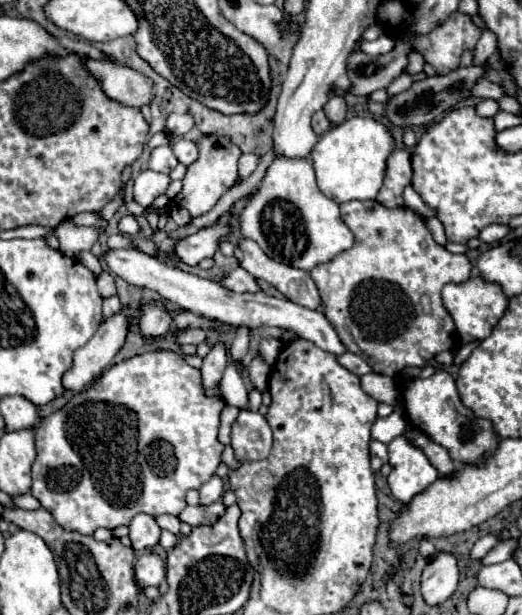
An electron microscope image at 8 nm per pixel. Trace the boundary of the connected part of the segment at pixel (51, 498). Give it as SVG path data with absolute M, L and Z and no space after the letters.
M147 351L143 355L135 355L131 359L125 359L117 365L111 365L101 373L101 377L95 379L95 385L85 389L83 393L73 395L61 409L41 417L41 421L35 427L35 447L37 447L37 459L33 463L33 485L31 485L31 495L47 509L55 521L67 529L67 531L77 531L83 535L93 535L99 527L105 529L115 529L119 525L129 525L129 521L137 513L147 513L147 515L179 515L185 509L185 493L189 489L199 489L205 481L209 481L211 475L215 475L219 463L221 463L221 453L225 445L217 439L217 429L219 429L219 417L221 411L225 409L225 401L221 395L207 397L203 393L203 383L201 383L201 371L187 365L181 355L175 351Z

